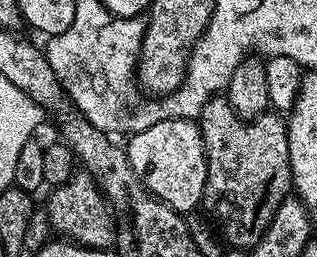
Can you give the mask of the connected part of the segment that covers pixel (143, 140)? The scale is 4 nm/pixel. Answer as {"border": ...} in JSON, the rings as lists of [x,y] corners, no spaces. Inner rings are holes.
{"border":[[[190,118],[161,120],[126,139],[127,159],[139,182],[169,208],[181,215],[192,213],[202,203],[207,179],[207,157],[198,121]]]}

